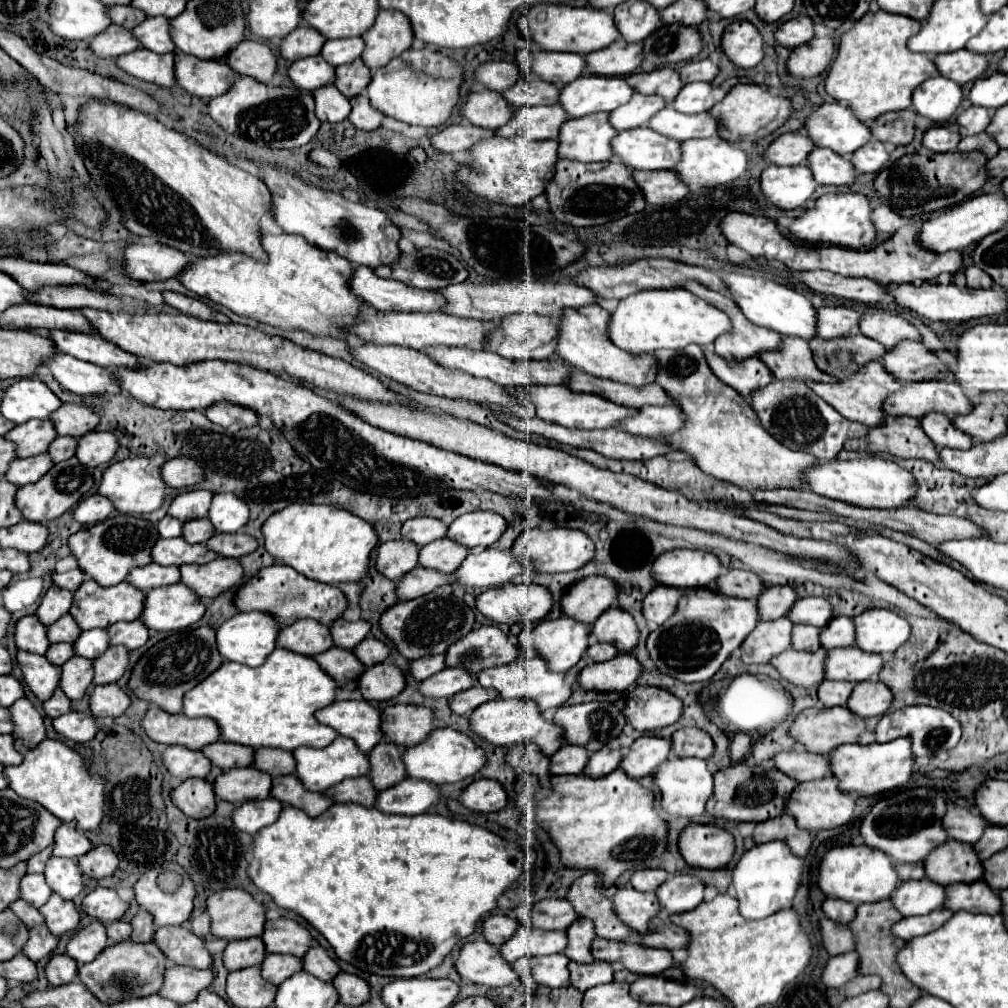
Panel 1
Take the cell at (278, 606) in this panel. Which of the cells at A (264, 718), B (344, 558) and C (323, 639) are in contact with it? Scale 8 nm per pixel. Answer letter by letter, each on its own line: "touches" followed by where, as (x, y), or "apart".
A: apart
B: touches (305, 575)
C: touches (306, 618)

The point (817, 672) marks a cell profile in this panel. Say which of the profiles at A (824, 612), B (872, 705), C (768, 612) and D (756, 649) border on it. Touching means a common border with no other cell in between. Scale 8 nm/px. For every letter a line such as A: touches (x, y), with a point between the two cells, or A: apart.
A: apart
B: apart
C: apart
D: touches (778, 654)

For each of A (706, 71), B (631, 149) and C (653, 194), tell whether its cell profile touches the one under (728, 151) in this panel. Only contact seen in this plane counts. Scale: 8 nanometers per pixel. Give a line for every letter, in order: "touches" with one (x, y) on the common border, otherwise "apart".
A: apart
B: touches (680, 156)
C: touches (680, 178)

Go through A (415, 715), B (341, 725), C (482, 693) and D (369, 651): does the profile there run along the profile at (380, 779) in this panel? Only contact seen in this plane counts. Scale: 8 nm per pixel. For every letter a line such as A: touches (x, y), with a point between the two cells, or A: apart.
A: touches (392, 742)
B: touches (375, 745)
C: apart
D: apart

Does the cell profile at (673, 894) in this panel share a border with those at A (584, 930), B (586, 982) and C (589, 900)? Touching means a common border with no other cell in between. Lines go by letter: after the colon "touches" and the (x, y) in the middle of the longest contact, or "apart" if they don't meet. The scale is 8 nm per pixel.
A: apart
B: apart
C: apart

